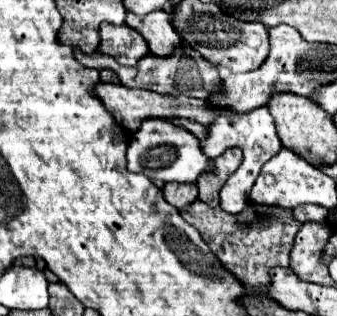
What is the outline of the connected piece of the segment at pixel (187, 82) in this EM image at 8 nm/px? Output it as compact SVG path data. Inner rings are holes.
M185 47L185 49L177 49L177 53L173 53L173 57L155 57L149 55L145 59L141 59L135 67L123 67L117 65L117 61L113 57L105 57L103 53L93 53L93 55L85 55L85 53L77 53L77 49L73 49L75 59L85 65L85 67L109 67L117 73L117 77L121 79L121 85L129 87L129 89L147 89L147 91L155 91L161 95L187 95L187 97L199 97L205 99L209 97L209 93L213 93L213 89L217 89L217 71L215 65L209 65L209 61L205 61L203 57L199 57L197 51Z

